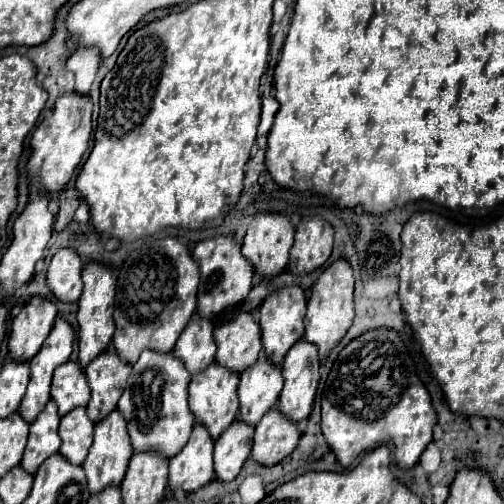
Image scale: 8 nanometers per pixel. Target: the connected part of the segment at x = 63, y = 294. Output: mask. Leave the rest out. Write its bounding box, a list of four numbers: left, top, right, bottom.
[48,247,82,303]

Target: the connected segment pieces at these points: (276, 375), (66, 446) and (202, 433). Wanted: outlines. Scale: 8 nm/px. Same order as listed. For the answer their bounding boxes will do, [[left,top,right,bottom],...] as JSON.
[[238,357,284,425],[58,407,94,463],[170,423,214,491]]

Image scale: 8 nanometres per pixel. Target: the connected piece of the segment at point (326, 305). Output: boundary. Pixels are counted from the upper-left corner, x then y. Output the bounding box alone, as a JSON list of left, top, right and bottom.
[304,257,354,355]

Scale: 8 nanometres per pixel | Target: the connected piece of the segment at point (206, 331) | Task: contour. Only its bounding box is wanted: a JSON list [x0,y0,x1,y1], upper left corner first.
[174,313,216,375]

